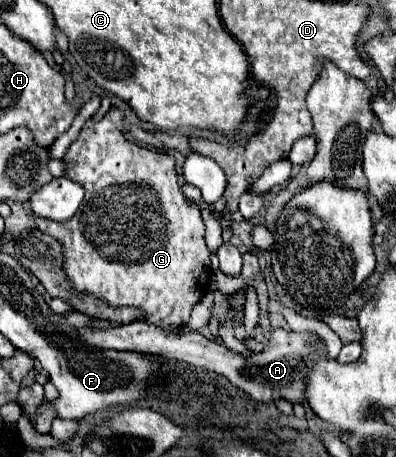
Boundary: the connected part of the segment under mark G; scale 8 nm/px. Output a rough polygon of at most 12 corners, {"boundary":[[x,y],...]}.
{"boundary":[[88,119],[40,219],[78,293],[166,331],[210,291],[176,159]]}

